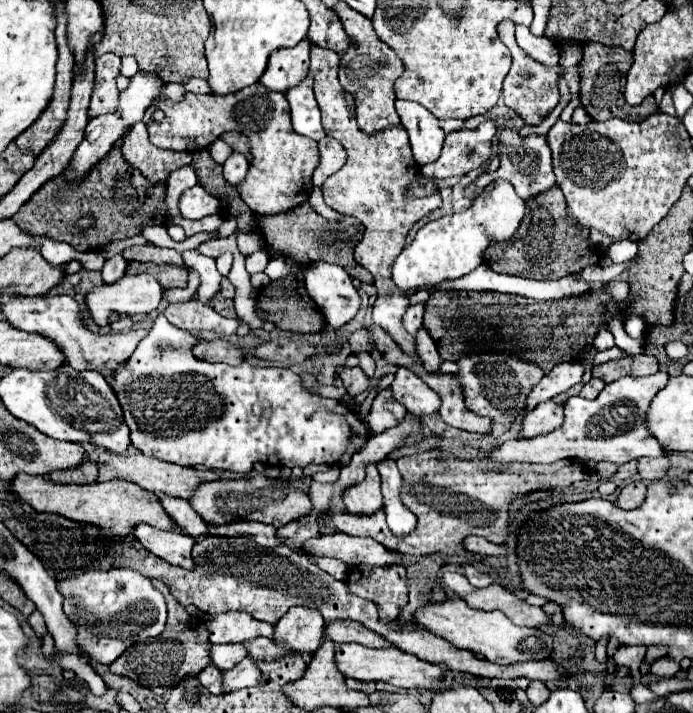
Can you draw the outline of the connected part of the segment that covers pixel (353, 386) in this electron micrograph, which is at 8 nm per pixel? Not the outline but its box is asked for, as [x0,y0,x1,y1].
[336,366,370,396]

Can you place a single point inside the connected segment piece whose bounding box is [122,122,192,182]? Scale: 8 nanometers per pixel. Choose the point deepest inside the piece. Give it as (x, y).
(155, 163)

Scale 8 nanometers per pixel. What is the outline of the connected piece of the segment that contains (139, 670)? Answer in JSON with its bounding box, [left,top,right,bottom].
[110,594,212,696]

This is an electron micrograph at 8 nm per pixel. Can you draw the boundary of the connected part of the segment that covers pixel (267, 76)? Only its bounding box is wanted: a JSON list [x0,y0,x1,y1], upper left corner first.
[260,40,312,92]

